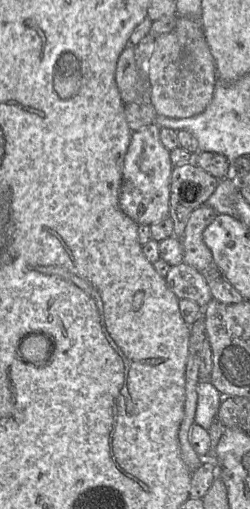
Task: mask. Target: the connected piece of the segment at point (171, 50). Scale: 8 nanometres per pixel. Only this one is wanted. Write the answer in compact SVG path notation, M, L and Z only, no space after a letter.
M174 31L156 37L148 63L148 79L157 115L182 119L202 113L210 104L217 83L215 60L205 36L187 39L184 45Z

